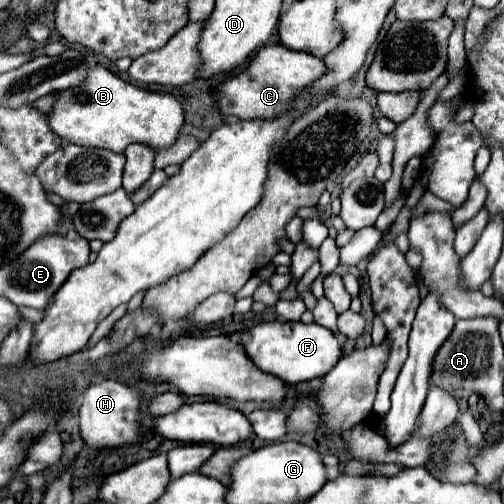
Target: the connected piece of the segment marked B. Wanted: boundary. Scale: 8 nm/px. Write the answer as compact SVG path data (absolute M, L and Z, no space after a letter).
M103 65L89 69L81 85L61 91L49 111L49 127L61 139L123 153L129 143L145 143L153 149L171 145L183 125L183 109L173 95L153 93L121 81Z

